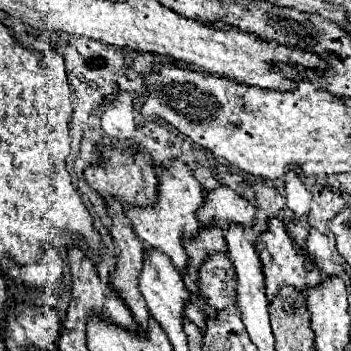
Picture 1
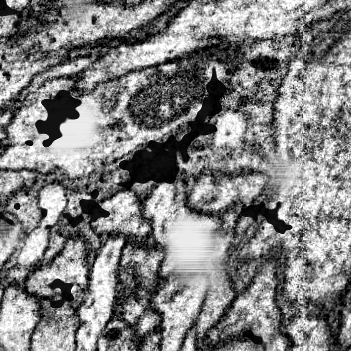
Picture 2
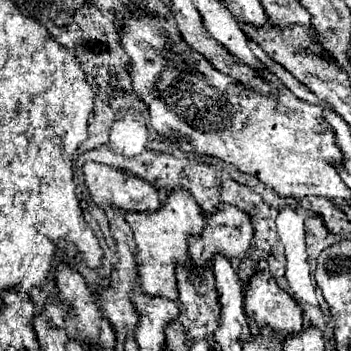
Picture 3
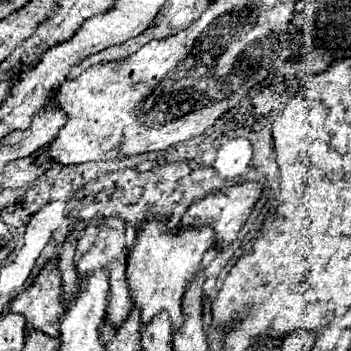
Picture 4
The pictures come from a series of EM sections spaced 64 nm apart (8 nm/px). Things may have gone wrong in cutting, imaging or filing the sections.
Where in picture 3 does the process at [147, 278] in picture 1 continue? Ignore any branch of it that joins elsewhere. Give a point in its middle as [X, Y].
[157, 312]

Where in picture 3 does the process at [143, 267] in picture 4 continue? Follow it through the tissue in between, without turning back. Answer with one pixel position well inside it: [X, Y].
[161, 240]

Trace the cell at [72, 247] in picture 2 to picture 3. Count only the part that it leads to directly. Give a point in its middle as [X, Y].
[266, 305]

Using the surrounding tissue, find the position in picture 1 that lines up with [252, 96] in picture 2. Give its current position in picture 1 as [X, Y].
[98, 96]

